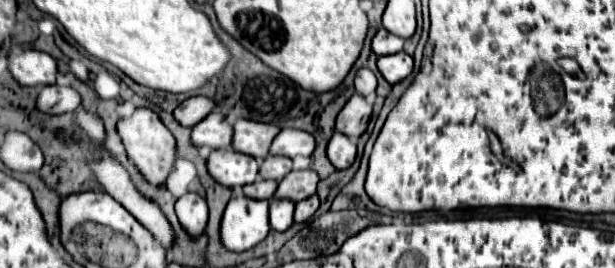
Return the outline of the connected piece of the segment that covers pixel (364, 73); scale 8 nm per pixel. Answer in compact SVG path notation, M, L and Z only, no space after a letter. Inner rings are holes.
M358 69L356 73L356 91L364 97L368 97L370 93L376 91L376 75L370 69Z

